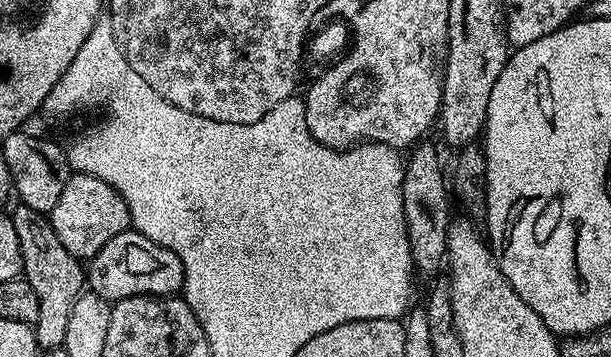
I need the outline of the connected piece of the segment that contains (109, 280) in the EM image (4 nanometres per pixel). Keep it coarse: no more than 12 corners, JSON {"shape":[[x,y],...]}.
{"shape":[[132,229],[87,263],[88,290],[110,301],[173,297],[183,261]]}

